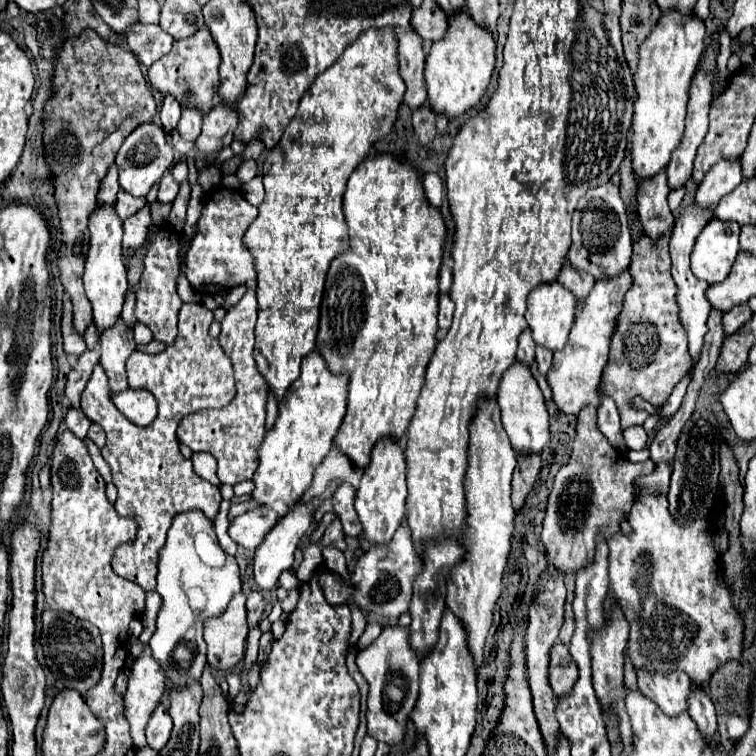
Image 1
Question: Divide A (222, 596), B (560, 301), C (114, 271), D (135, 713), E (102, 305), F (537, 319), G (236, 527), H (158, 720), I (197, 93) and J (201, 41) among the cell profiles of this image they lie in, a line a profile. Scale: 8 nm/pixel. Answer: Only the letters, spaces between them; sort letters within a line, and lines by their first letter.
A
B F
C E
D
G
H
I J

